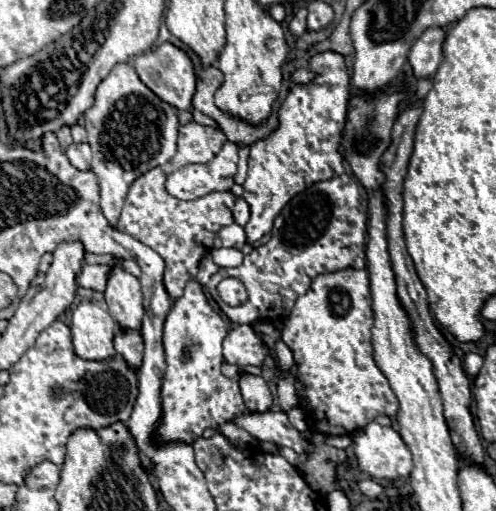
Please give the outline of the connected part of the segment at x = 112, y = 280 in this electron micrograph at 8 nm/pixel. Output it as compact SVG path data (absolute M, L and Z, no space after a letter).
M114 256L114 264L110 266L110 274L108 274L108 284L106 284L106 304L108 304L108 312L112 314L112 318L118 322L120 328L140 328L142 316L144 316L144 308L142 308L142 288L140 288L140 280L136 276L132 276L130 272L124 270L122 266L122 258Z

